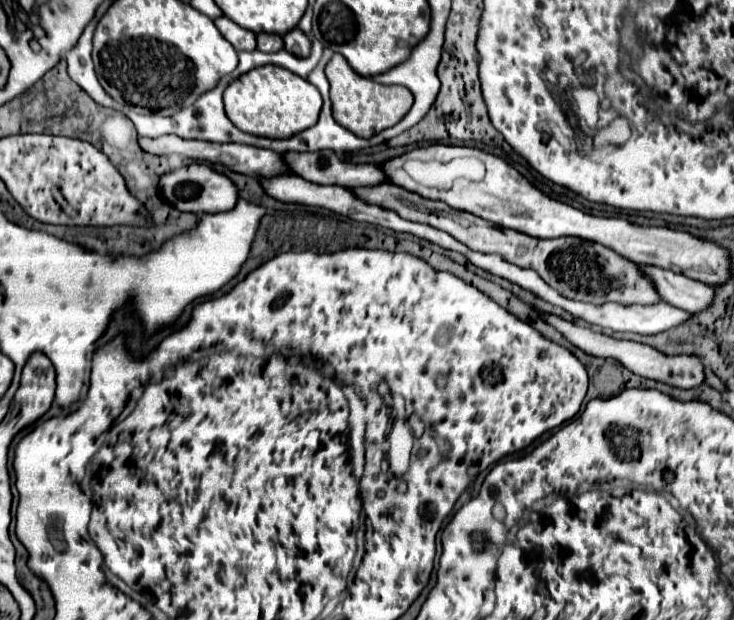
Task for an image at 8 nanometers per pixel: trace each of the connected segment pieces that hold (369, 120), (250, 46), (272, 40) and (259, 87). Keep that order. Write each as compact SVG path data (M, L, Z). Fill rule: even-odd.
M335 54L329 60L325 74L331 84L333 118L361 138L371 138L373 134L395 126L413 104L413 94L405 86L383 86L373 82L371 78L359 76L357 72L353 72L353 68L341 54Z
M227 16L225 18L217 18L215 26L223 34L223 38L227 38L233 44L233 48L237 52L241 52L241 50L255 50L255 34L245 30L245 28L241 28L241 26L237 26Z
M257 34L257 48L261 52L277 52L283 48L283 38L279 34Z
M273 64L255 68L233 80L225 90L223 102L227 118L239 130L269 138L289 138L311 128L317 122L323 104L319 90L311 82Z

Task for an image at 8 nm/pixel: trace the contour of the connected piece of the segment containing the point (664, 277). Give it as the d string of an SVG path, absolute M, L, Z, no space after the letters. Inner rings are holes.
M643 266L643 270L653 280L657 292L665 302L689 314L707 310L713 304L713 286L657 266Z

